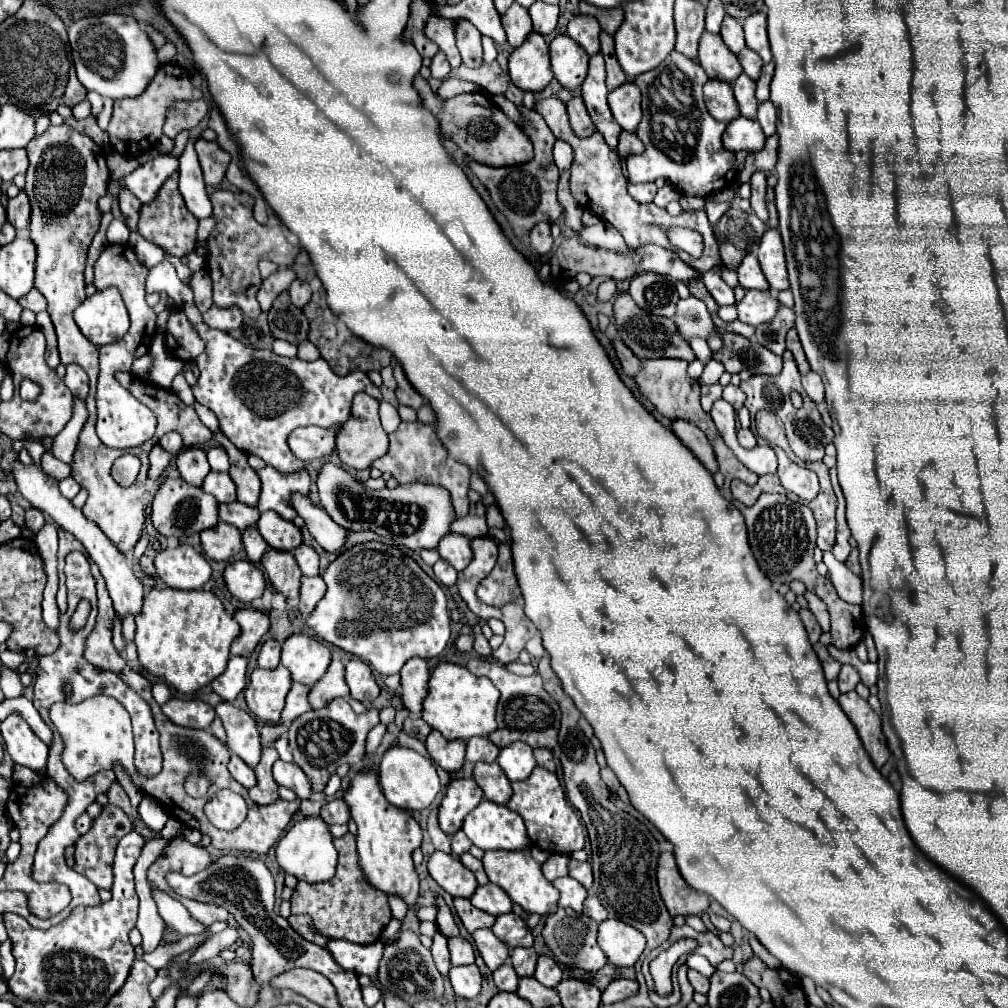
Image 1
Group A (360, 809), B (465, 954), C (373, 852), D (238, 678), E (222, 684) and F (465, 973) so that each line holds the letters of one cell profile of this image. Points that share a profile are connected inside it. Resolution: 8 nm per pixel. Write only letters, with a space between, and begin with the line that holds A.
A C
B
D E
F

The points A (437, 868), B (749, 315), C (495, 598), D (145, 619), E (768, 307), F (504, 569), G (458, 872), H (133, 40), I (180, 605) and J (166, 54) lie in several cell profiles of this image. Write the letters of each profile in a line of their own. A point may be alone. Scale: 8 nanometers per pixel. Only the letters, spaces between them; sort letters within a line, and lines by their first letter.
A G
B E
C F
D I
H
J

